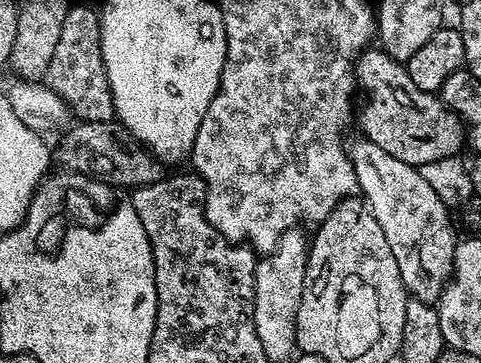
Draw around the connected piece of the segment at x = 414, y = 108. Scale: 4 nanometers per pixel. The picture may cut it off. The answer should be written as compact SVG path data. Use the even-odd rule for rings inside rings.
M368 49L359 56L357 60L357 79L361 84L361 91L367 94L367 100L363 108L358 108L357 123L362 134L373 145L381 145L389 157L397 157L397 161L405 161L409 165L423 168L425 164L432 163L438 159L449 159L460 154L459 146L465 143L465 128L458 115L446 106L438 94L417 89L413 85L413 77L409 77L406 66L391 59L381 49Z

